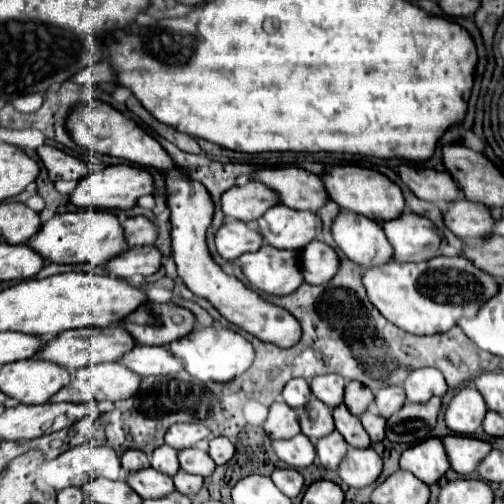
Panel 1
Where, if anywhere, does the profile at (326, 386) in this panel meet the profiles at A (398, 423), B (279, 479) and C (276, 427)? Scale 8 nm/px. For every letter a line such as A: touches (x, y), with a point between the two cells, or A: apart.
A: apart
B: apart
C: apart

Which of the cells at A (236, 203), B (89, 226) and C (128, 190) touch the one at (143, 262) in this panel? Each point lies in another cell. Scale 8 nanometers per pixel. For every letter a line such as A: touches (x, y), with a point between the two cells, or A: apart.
A: apart
B: touches (113, 255)
C: apart

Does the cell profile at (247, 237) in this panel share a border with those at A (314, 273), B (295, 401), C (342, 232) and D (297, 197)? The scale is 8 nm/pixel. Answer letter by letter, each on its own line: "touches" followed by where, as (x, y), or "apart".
A: apart
B: apart
C: apart
D: apart

